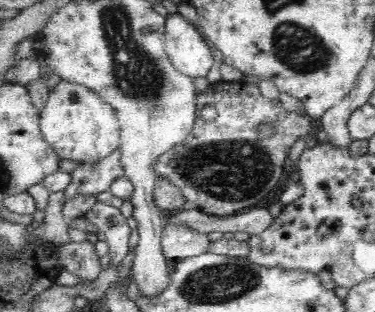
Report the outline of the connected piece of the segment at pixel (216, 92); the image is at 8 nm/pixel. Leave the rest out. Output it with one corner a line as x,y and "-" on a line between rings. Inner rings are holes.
244,80
211,83
205,92
197,94
196,105
197,120
191,134
183,142
158,156
153,164
153,174
179,188
185,200
195,202
201,212
220,217
249,210
263,201
286,171
284,164
289,150
301,136
309,134
313,124
312,117
304,111
287,112
279,97
263,96
258,86
245,83
-
207,104
215,106
217,110
217,117
213,122
205,122
201,117
-
261,127
269,127
270,132
261,133

